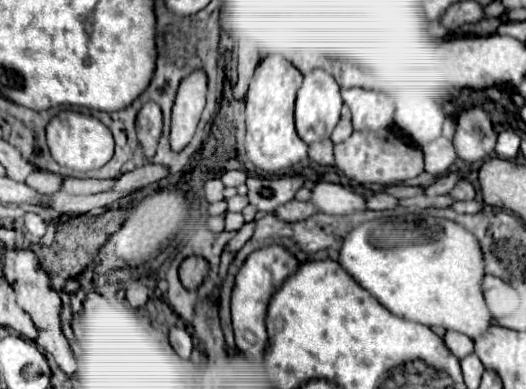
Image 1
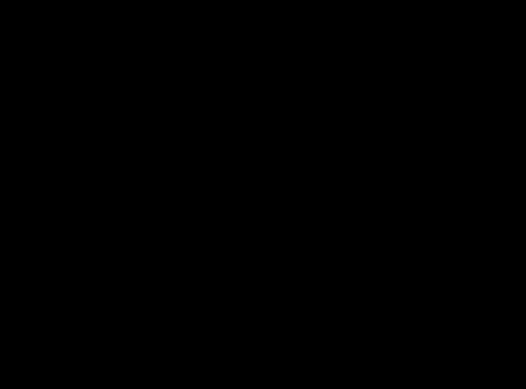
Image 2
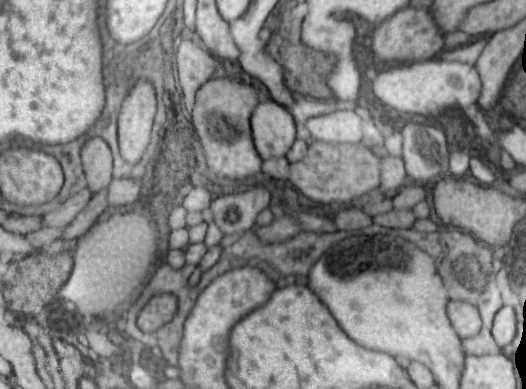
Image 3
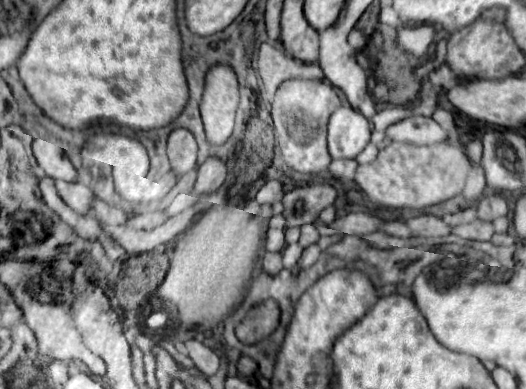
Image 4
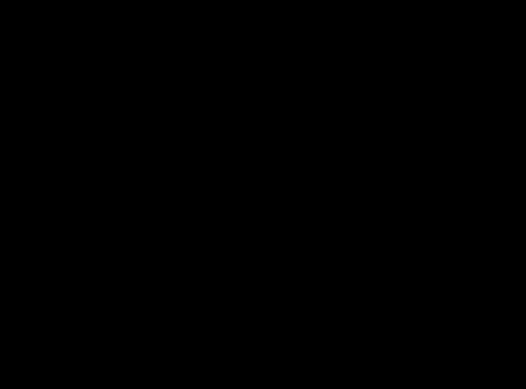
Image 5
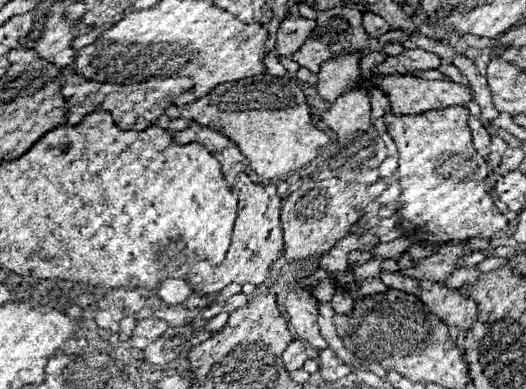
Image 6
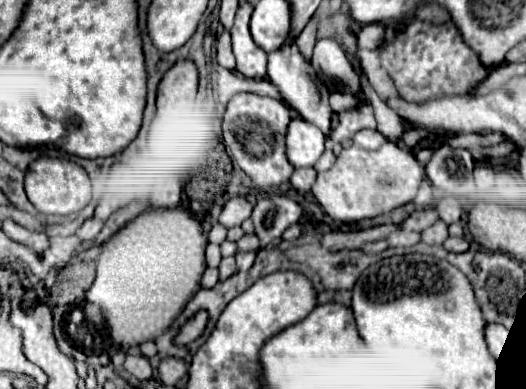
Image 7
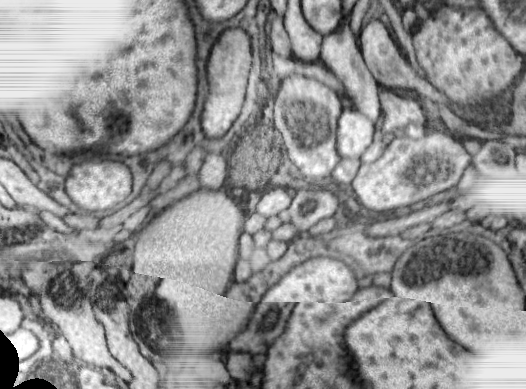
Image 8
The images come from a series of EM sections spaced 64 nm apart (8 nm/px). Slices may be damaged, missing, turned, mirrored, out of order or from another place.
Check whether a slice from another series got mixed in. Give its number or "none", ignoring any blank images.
6

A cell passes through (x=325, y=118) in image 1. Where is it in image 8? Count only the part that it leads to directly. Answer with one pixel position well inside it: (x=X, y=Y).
(x=355, y=134)

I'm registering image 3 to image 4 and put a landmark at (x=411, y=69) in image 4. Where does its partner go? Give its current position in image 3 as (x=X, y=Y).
(x=331, y=60)

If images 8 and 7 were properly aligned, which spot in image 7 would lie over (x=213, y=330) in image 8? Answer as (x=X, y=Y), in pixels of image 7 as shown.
(x=143, y=329)

